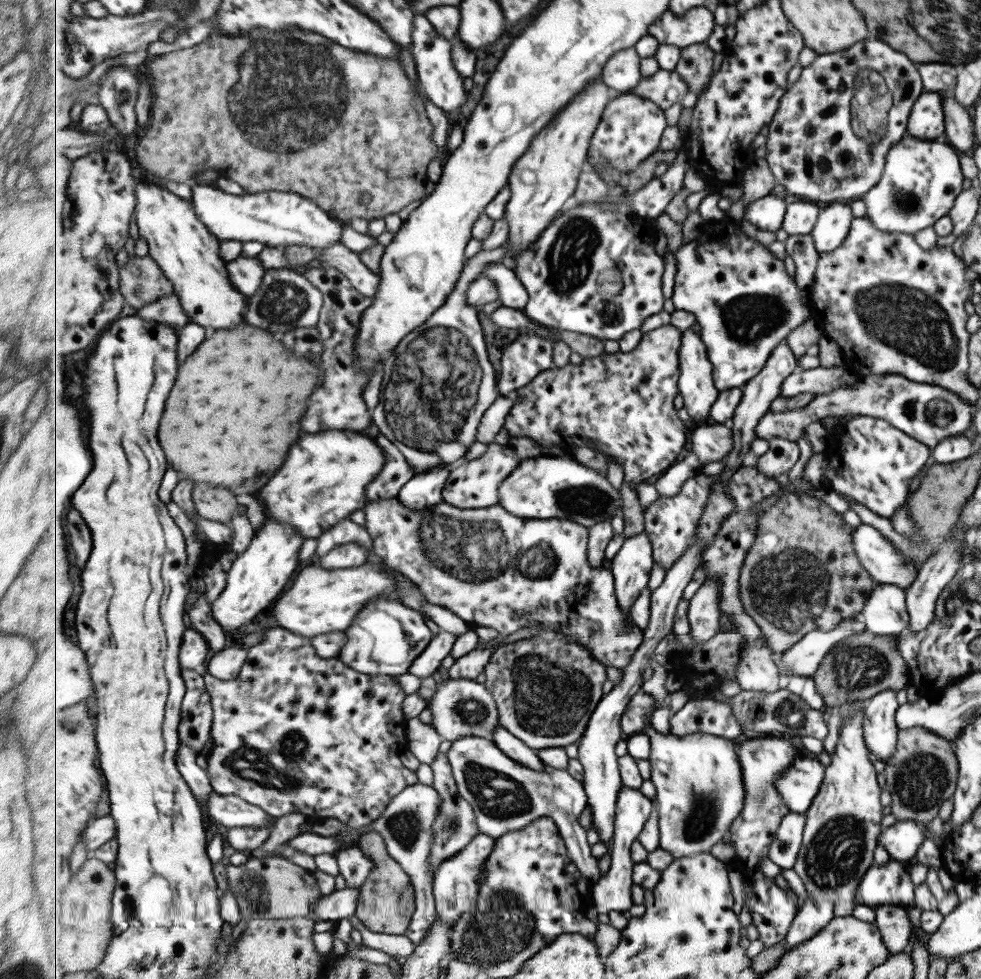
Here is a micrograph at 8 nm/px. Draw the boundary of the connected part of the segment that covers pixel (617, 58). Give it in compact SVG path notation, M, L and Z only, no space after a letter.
M635 47L614 54L605 65L602 77L614 92L630 92L642 81L642 58Z

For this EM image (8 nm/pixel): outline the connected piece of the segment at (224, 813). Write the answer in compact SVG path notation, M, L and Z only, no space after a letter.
M211 792L207 814L212 821L217 821L224 825L225 830L233 827L262 827L263 825L270 827L275 819L273 817L268 818L269 814L265 810L243 800L243 798L239 798L239 796L223 796L223 794L217 794L217 792Z

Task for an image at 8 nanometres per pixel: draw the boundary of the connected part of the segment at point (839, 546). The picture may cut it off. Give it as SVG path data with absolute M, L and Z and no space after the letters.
M793 492L781 495L770 509L763 512L758 520L758 533L756 541L745 559L744 568L740 574L740 597L748 613L756 620L756 623L762 628L763 636L767 639L770 648L779 656L783 652L789 651L793 645L797 645L806 634L813 632L813 629L829 630L839 624L845 618L850 618L859 613L864 606L864 602L871 596L871 579L868 571L861 566L860 559L854 550L852 538L852 528L847 525L837 511L834 511L823 501L809 496L804 492Z

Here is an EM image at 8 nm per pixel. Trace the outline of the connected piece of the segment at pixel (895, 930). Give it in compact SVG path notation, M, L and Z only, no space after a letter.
M882 904L873 909L874 923L888 954L905 951L915 933L907 918L907 907Z

